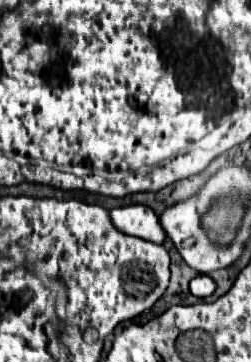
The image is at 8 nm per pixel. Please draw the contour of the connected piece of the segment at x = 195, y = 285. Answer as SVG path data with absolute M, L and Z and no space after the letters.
M198 274L198 276L194 276L194 278L190 280L190 292L192 292L194 296L198 296L198 298L210 296L210 294L214 292L214 288L216 288L214 280L212 280L210 276L206 276L206 274Z

